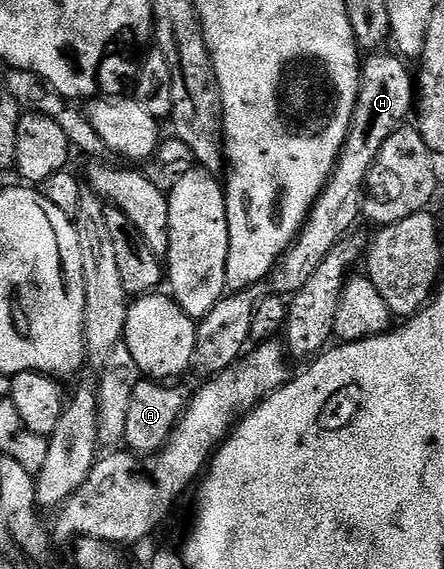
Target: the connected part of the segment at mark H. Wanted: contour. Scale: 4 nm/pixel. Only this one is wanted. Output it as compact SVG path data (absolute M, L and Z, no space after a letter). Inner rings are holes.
M371 53L367 57L370 59L367 62L365 59L361 63L362 87L358 89L358 107L350 125L350 135L346 138L342 155L338 157L338 163L334 165L334 170L330 173L329 180L326 181L326 187L323 188L322 195L314 202L314 207L310 210L310 215L306 218L306 222L298 234L298 239L282 255L282 259L275 266L274 273L270 275L268 281L259 282L257 286L252 286L248 290L235 290L227 293L218 301L216 308L212 308L212 312L208 312L208 316L204 316L197 323L198 331L196 332L193 369L206 374L202 376L213 376L224 372L229 366L233 366L239 358L243 357L244 351L250 342L252 312L256 312L260 299L265 298L269 293L279 296L292 296L296 292L300 292L300 288L304 288L304 284L308 284L308 279L314 275L316 268L320 268L322 261L328 257L328 252L332 252L332 248L336 248L336 244L340 244L343 238L353 231L350 229L357 224L358 218L360 222L363 217L362 200L366 196L366 173L374 166L376 156L380 156L380 148L384 148L388 136L392 136L392 132L396 132L404 125L409 119L406 117L409 114L411 117L416 106L416 82L412 77L412 70L406 67L409 65L397 53L386 53Z

